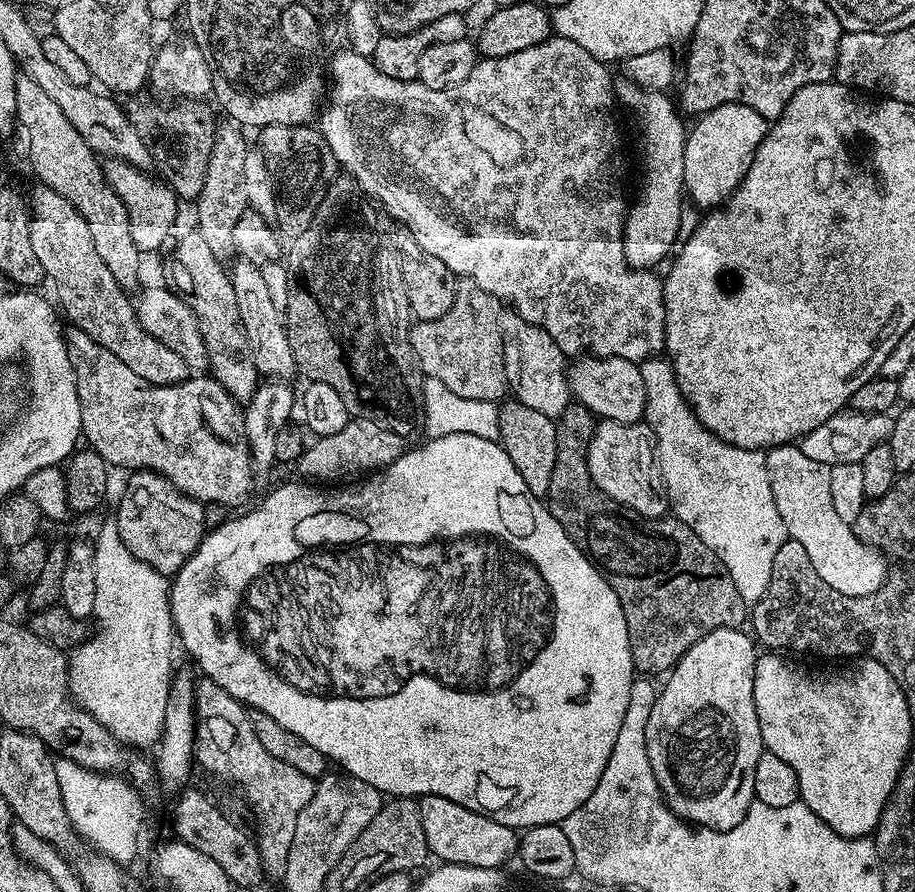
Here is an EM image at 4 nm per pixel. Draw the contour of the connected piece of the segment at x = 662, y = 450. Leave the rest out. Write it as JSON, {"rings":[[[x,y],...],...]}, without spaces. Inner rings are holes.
{"rings":[[[650,356],[639,361],[642,383],[646,386],[646,410],[644,420],[652,429],[652,439],[656,442],[656,463],[660,466],[660,477],[664,480],[664,489],[668,492],[668,503],[671,515],[681,520],[726,566],[730,578],[734,578],[734,586],[738,586],[738,594],[742,594],[745,604],[756,604],[770,582],[770,574],[774,570],[774,554],[778,554],[778,546],[789,539],[786,526],[782,522],[782,514],[778,514],[778,506],[774,506],[774,490],[770,490],[770,474],[768,473],[768,457],[763,451],[755,452],[738,446],[730,446],[722,442],[694,413],[686,402],[682,390],[678,390],[676,371],[671,363],[660,356]]]}

